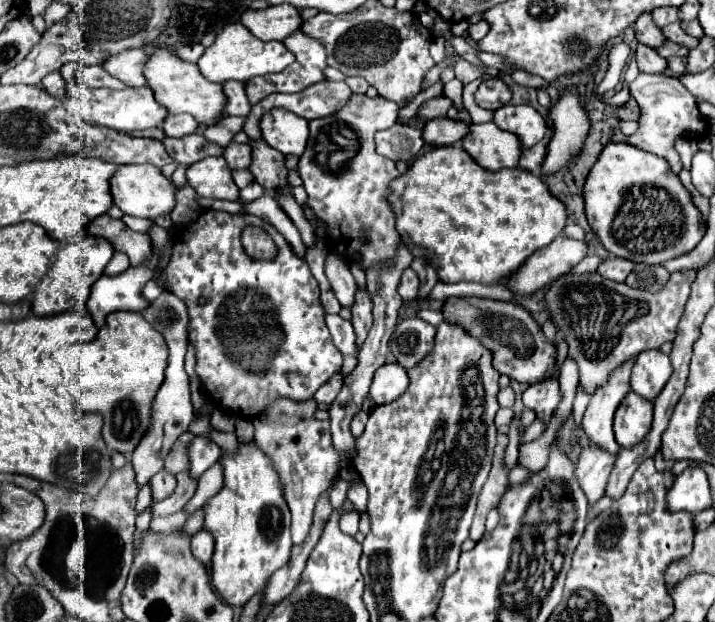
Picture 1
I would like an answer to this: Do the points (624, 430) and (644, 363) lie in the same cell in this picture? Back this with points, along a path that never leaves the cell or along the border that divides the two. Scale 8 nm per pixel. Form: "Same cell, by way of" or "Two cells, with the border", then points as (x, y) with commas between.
Two cells, with the border (631, 391), (635, 392), (635, 394), (638, 394), (641, 398), (644, 398), (645, 400), (652, 401)

